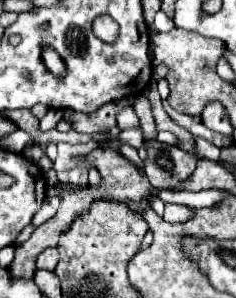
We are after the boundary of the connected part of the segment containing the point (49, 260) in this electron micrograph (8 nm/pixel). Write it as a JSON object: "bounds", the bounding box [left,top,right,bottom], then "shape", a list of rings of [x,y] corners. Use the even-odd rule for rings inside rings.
{"bounds":[37,248,59,270],"shape":[[[45,248],[45,250],[37,256],[37,268],[55,270],[57,260],[59,260],[59,252],[57,252],[57,248]]]}

